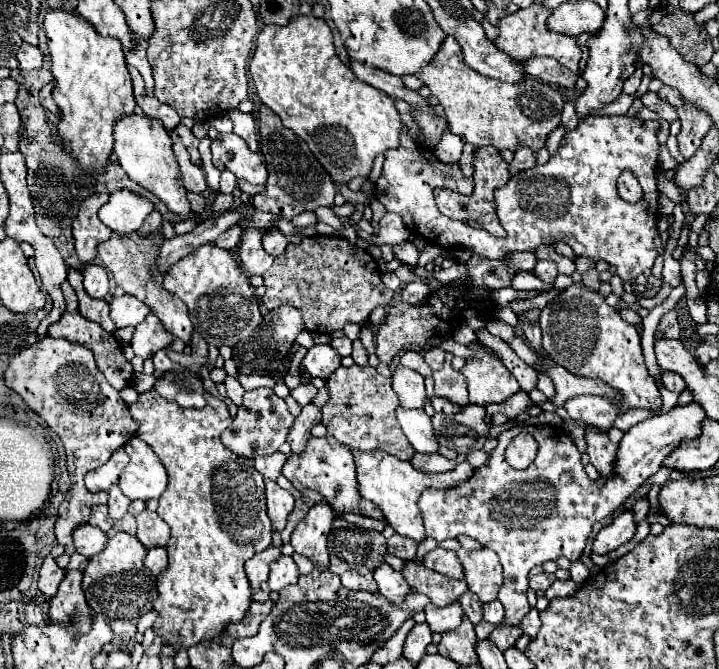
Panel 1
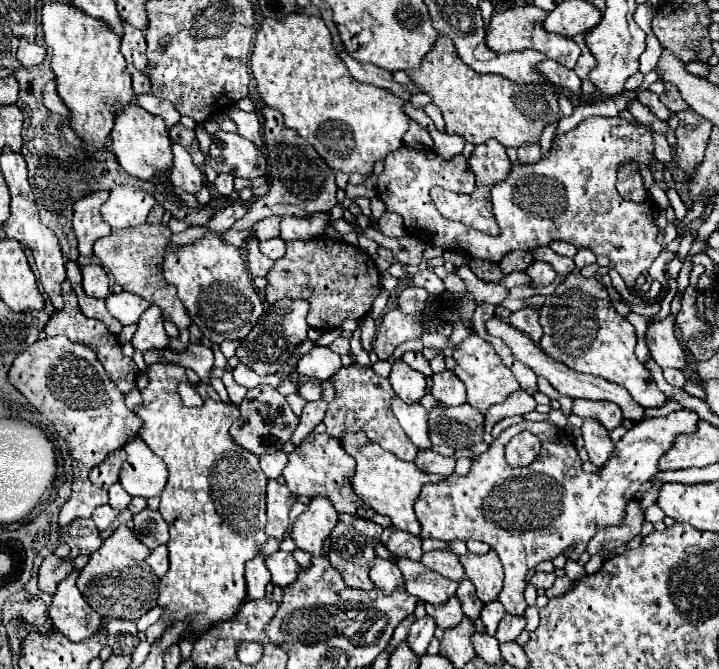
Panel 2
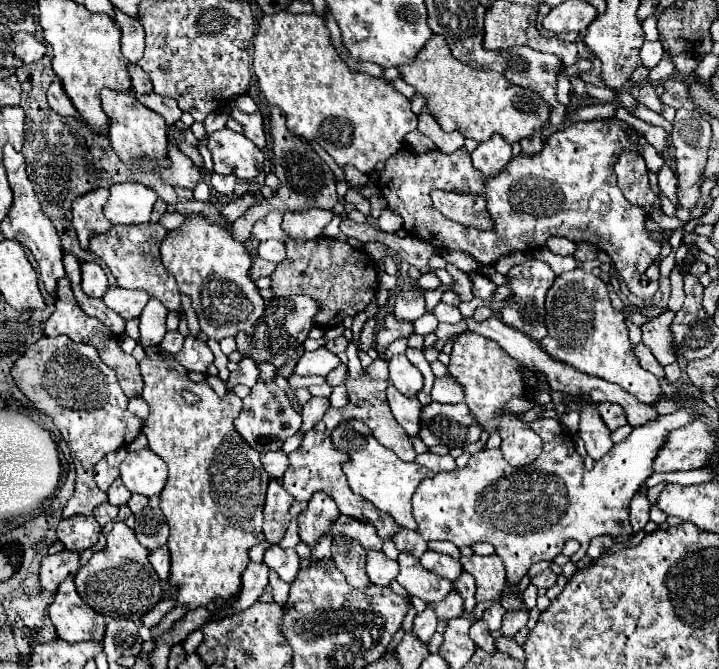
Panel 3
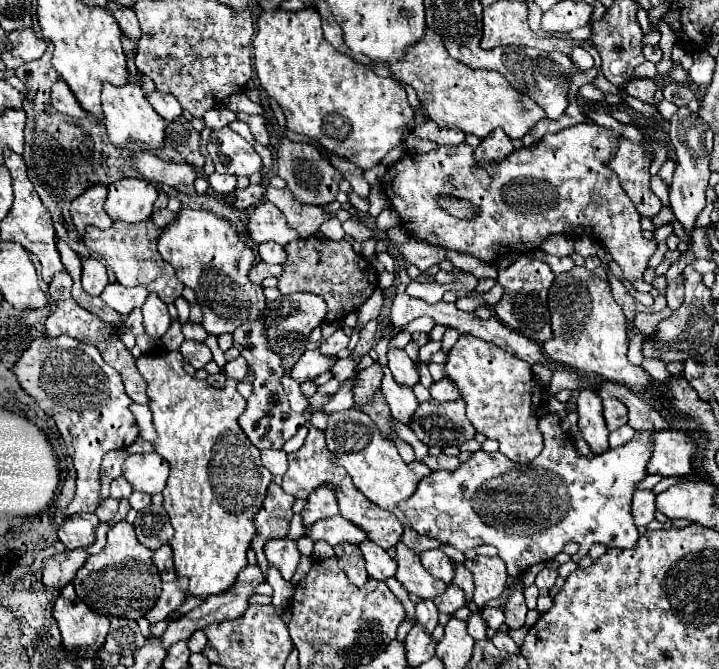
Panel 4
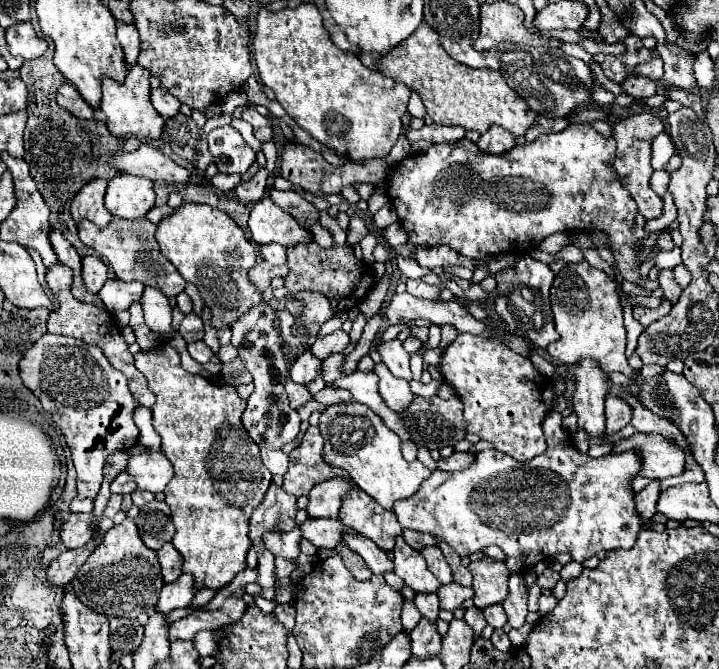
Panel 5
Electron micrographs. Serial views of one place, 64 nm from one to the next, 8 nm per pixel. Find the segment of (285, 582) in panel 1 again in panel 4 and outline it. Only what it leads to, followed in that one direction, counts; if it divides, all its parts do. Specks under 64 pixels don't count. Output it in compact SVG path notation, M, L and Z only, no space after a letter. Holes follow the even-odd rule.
M288 538L270 540L264 546L264 554L266 554L266 560L270 562L270 566L280 570L284 580L292 580L292 574L298 566L298 560L300 560L300 552L296 548L296 542L288 540Z

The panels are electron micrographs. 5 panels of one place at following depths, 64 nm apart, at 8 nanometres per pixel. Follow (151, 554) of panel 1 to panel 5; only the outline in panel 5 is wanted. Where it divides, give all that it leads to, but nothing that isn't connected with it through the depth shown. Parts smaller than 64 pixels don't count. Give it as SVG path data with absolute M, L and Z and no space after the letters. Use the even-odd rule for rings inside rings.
M164 544L158 552L158 562L160 562L160 568L162 568L162 578L164 582L174 582L178 580L178 576L182 574L182 558L180 554L176 552L176 548L172 544Z

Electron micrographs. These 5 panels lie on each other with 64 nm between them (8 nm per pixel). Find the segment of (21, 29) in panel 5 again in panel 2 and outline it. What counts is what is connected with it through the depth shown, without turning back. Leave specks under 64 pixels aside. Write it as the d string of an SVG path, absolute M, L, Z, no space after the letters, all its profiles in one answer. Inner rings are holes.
M20 38L20 48L18 48L18 60L24 68L30 68L30 66L38 66L46 56L46 50L44 46L38 46L38 44L30 44L26 38Z

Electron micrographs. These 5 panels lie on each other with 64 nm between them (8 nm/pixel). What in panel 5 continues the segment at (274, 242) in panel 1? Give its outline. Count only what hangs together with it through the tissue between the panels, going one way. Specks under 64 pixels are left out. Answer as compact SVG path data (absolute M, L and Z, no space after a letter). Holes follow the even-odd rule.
M264 244L260 248L260 254L266 262L270 264L286 264L286 248L284 246L276 246L276 244Z

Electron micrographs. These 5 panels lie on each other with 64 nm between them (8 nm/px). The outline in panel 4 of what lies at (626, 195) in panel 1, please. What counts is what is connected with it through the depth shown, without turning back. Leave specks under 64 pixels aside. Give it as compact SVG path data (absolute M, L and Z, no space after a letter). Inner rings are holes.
M620 136L618 142L620 142L620 148L616 158L612 160L612 170L618 174L620 186L634 202L636 210L642 216L652 218L660 212L662 202L650 190L650 172L648 172L650 160L638 142L632 142L624 136Z

